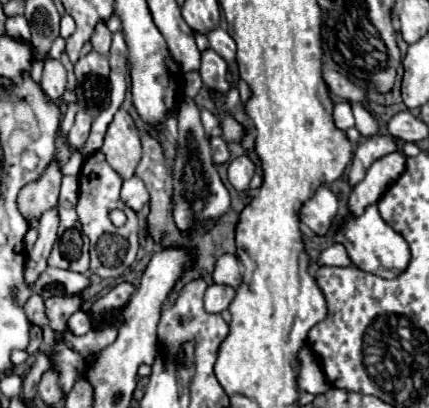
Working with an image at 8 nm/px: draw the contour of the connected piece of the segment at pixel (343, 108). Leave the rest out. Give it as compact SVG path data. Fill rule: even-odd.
M341 101L333 107L333 123L337 125L337 129L345 131L349 127L353 127L353 113L351 113L351 105L347 101Z

